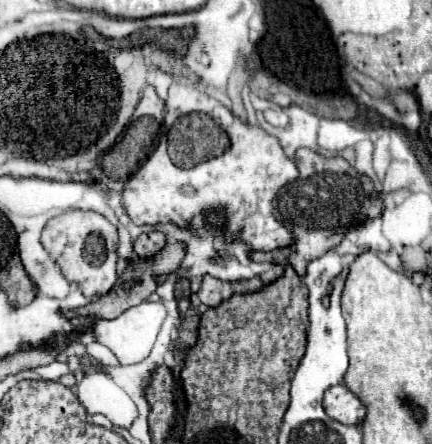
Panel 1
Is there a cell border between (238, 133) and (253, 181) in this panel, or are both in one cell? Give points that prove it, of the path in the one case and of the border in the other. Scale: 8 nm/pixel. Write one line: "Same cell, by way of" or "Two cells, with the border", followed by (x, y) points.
Same cell, by way of (250, 154)

